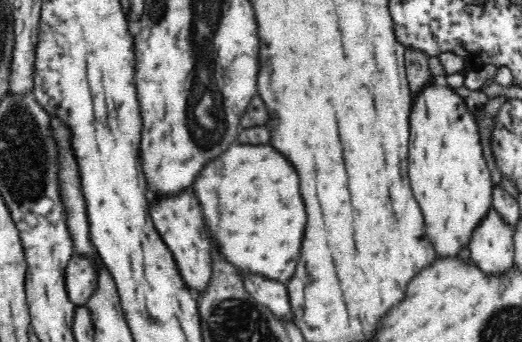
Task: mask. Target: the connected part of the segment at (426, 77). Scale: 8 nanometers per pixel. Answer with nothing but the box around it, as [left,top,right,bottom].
[405,47,435,101]

